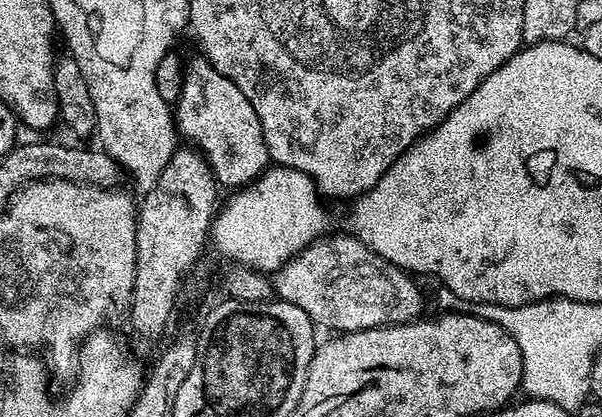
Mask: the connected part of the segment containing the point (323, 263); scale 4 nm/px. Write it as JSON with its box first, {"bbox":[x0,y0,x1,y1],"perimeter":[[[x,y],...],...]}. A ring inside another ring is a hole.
{"bbox":[274,235,425,334],"perimeter":[[[325,235],[277,269],[274,274],[275,296],[281,301],[302,307],[302,311],[310,315],[313,325],[321,330],[332,329],[328,331],[337,334],[357,333],[360,329],[377,329],[387,325],[405,325],[408,321],[417,320],[425,312],[424,293],[416,286],[417,278],[382,259],[382,255],[363,245],[354,235],[347,236]]]}

